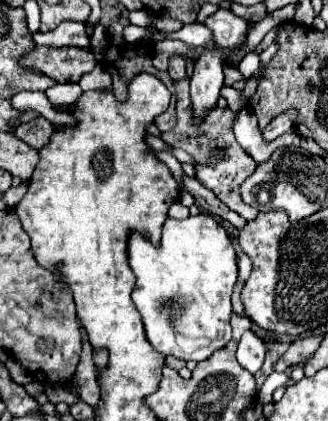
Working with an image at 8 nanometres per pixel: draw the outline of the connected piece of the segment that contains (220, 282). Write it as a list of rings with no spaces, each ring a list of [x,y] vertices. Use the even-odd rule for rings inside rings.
[[[199,213],[197,217],[187,217],[187,219],[167,219],[165,221],[165,227],[163,227],[163,239],[161,239],[161,243],[157,245],[157,247],[153,247],[151,243],[149,243],[149,239],[145,239],[141,233],[137,233],[137,231],[131,231],[131,235],[129,235],[129,243],[127,243],[127,255],[129,255],[129,267],[131,267],[131,271],[135,273],[135,279],[137,279],[137,283],[135,283],[135,289],[133,289],[133,303],[135,303],[135,307],[137,307],[137,311],[141,313],[141,317],[143,317],[143,325],[145,325],[145,335],[147,335],[147,339],[149,339],[149,343],[161,353],[161,355],[165,355],[165,357],[177,357],[177,359],[183,359],[183,361],[203,361],[203,359],[207,359],[213,351],[217,351],[217,349],[221,349],[221,347],[225,347],[227,343],[229,343],[229,339],[231,339],[231,293],[233,293],[233,287],[235,287],[235,283],[237,283],[237,257],[235,257],[235,249],[233,249],[233,245],[231,245],[231,241],[229,241],[229,237],[227,237],[227,233],[225,233],[225,229],[211,217],[211,215],[207,215],[207,213]]]

